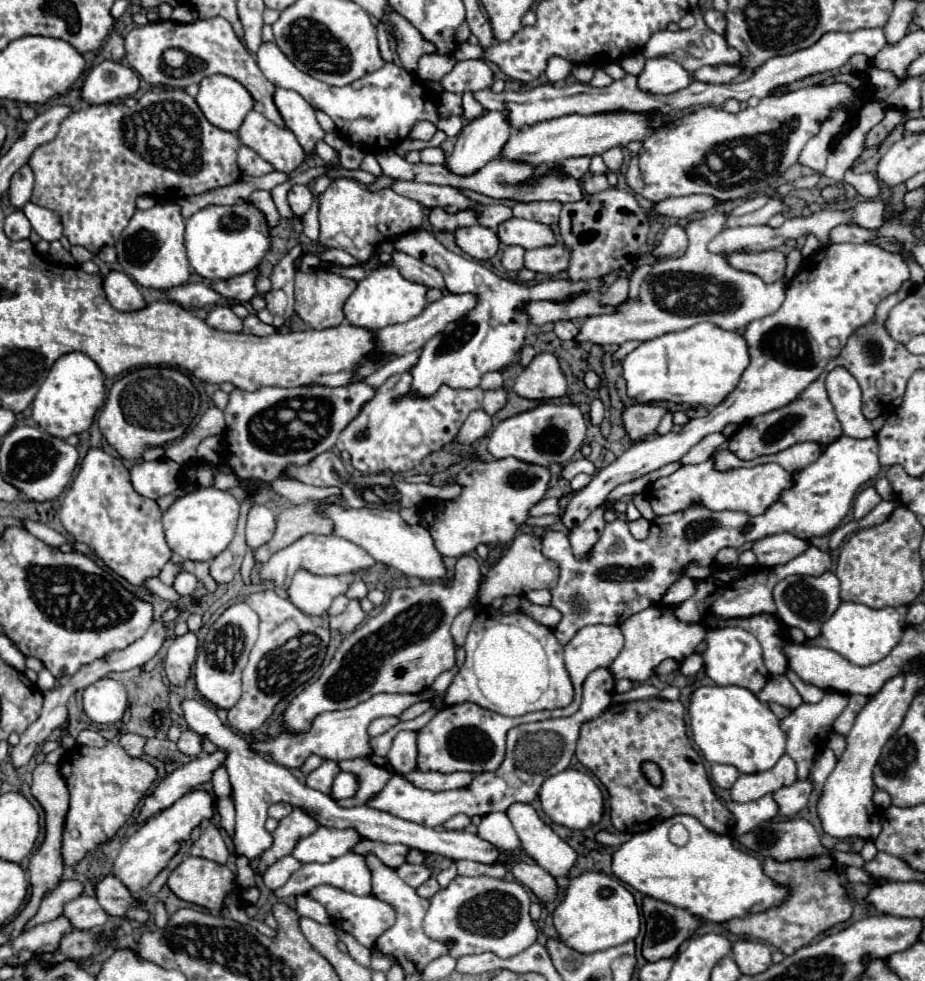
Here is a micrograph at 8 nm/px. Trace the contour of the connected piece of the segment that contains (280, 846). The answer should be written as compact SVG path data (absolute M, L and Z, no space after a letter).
M293 808L293 812L287 818L279 820L279 826L271 832L273 834L273 846L269 850L265 850L265 854L261 854L259 872L263 874L273 862L291 854L295 844L301 838L313 834L317 830L317 826L319 824L313 818L309 818L309 814L305 814L301 808Z

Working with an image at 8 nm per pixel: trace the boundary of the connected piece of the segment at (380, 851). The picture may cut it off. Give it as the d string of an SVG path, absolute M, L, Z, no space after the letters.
M365 840L365 842L355 846L357 854L373 852L379 860L383 860L391 868L399 868L407 860L409 850L411 848L407 848L403 844L385 844L385 842L371 842L371 840Z

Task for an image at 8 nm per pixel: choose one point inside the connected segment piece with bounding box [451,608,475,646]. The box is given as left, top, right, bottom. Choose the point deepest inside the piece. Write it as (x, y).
(461, 624)

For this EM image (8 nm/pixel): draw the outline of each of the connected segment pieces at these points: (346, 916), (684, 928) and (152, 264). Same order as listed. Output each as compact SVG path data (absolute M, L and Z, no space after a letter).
M315 886L313 890L309 890L309 894L313 900L317 900L319 904L325 906L327 914L331 916L331 922L341 928L343 932L349 932L361 946L365 948L373 948L375 940L395 922L395 910L387 904L381 902L375 896L357 896L357 894L349 894L345 890L337 890L335 886Z
M643 898L641 908L645 918L645 938L641 954L647 962L675 956L679 946L689 940L703 924L701 918L693 918L689 910L681 910L657 898Z
M157 200L153 208L137 210L129 220L127 228L115 244L117 262L123 266L125 274L129 274L141 286L155 290L169 290L173 286L181 286L191 276L183 234L185 220L181 216L181 206L175 202Z

